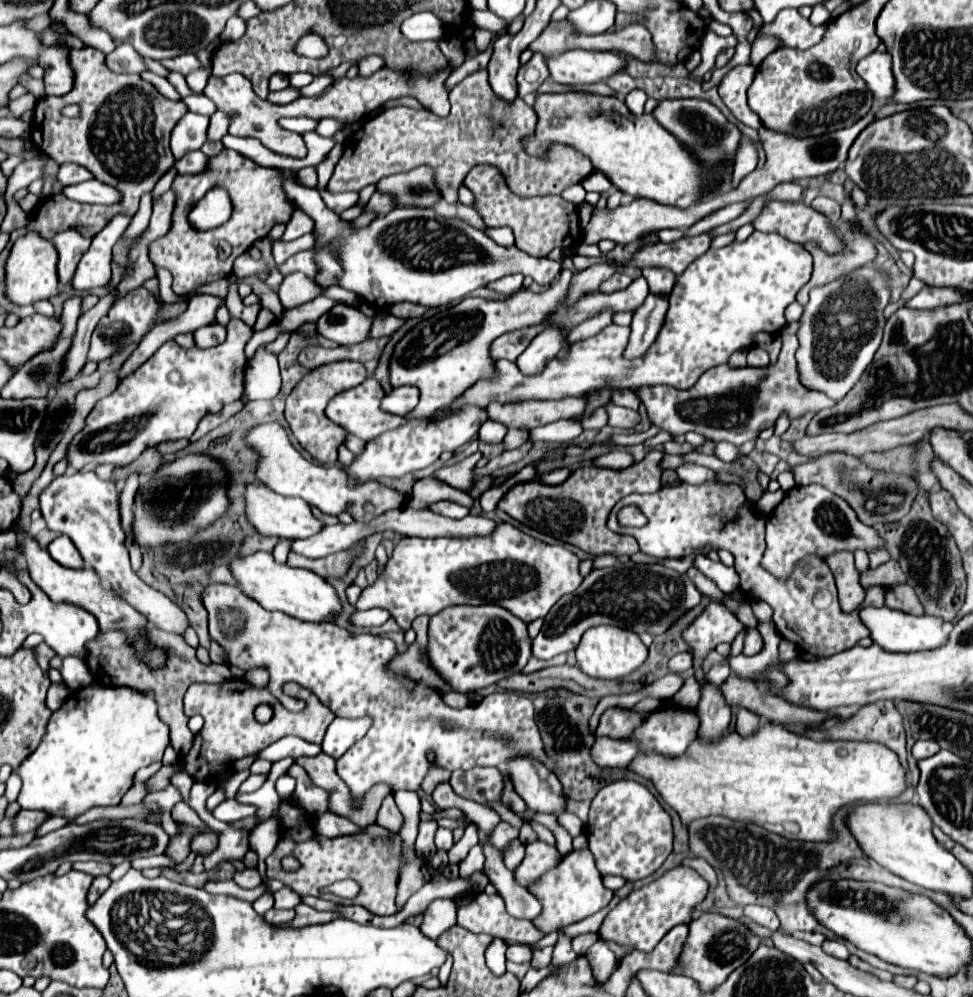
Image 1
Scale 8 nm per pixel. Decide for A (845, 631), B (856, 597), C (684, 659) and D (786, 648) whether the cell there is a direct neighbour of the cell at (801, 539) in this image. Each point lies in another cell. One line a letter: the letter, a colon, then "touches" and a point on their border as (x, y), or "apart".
A: touches (794, 566)
B: touches (839, 551)
C: apart
D: apart

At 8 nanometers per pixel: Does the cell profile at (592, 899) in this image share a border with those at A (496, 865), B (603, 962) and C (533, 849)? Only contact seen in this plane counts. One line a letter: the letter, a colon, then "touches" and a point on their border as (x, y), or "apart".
A: touches (535, 899)
B: apart
C: touches (545, 871)

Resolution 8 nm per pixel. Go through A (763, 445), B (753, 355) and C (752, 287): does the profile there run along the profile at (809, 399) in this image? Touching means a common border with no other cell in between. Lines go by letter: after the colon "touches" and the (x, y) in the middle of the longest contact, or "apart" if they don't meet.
A: touches (763, 429)
B: touches (756, 367)
C: touches (680, 388)

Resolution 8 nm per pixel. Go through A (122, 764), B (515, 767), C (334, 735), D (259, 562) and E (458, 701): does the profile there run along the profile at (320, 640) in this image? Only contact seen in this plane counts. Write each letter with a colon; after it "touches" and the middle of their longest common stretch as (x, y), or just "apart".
A: apart
B: touches (526, 756)
C: touches (360, 738)
D: touches (277, 610)
E: touches (452, 706)

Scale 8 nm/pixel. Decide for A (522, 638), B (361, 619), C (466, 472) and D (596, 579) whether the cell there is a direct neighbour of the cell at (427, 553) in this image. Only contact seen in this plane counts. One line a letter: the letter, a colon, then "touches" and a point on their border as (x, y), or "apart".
A: touches (483, 604)
B: touches (377, 607)
C: apart
D: touches (563, 596)

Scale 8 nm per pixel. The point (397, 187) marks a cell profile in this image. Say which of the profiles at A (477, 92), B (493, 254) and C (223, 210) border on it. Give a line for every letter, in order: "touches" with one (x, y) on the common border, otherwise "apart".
A: touches (412, 170)
B: touches (415, 206)
C: apart

